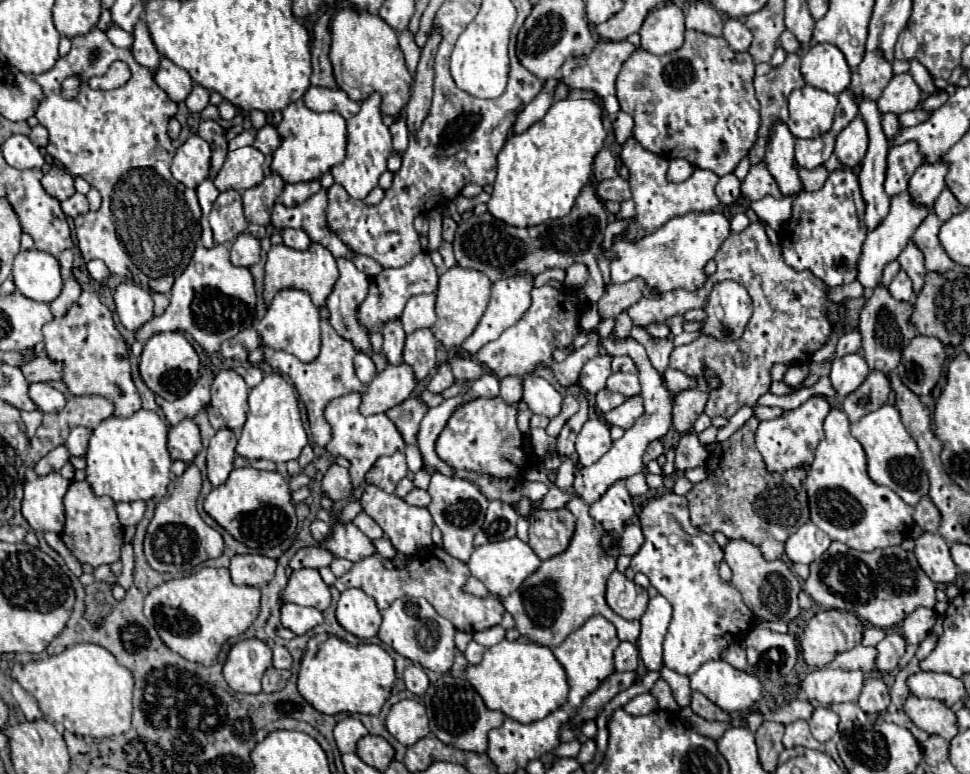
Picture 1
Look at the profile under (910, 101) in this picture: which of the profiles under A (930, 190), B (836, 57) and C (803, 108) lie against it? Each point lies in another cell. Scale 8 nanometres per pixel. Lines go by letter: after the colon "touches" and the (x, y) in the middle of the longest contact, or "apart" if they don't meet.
A: apart
B: apart
C: apart

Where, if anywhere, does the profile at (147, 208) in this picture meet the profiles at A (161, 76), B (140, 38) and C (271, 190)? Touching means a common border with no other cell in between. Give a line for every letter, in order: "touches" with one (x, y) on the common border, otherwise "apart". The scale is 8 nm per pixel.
A: touches (163, 89)
B: touches (140, 63)
C: apart

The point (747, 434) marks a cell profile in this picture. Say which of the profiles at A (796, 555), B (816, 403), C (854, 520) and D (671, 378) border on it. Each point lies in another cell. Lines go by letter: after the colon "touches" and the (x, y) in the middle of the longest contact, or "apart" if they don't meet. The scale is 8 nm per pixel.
A: touches (790, 535)
B: touches (764, 461)
C: touches (807, 495)
D: apart

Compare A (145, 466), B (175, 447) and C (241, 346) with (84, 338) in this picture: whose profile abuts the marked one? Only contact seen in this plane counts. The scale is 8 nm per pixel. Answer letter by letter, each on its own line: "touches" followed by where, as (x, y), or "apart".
A: touches (128, 416)
B: apart
C: apart

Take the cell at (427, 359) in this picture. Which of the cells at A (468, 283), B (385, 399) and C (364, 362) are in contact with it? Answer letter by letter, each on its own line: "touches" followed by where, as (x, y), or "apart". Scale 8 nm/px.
A: touches (436, 338)
B: touches (412, 372)
C: apart

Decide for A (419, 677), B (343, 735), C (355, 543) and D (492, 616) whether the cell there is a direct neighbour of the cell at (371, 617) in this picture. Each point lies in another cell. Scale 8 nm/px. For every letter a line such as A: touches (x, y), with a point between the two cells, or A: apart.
A: apart
B: apart
C: apart
D: touches (364, 593)

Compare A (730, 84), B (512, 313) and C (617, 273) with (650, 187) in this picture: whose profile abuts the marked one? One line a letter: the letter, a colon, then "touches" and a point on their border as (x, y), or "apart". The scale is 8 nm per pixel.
A: touches (648, 149)
B: apart
C: touches (668, 222)

